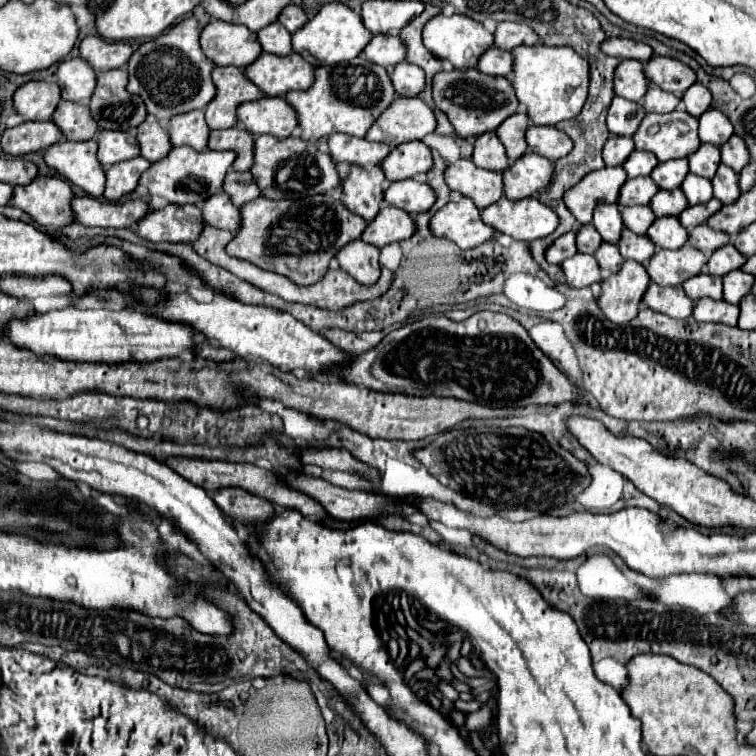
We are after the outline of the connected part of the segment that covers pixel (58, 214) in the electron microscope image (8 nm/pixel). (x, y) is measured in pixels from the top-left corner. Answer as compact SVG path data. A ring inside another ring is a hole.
M38 176L32 184L28 184L24 188L16 188L16 192L12 196L12 206L30 214L32 220L36 220L44 228L62 228L62 226L68 226L74 222L74 212L70 206L72 198L74 198L72 186L66 180L52 178L52 176Z

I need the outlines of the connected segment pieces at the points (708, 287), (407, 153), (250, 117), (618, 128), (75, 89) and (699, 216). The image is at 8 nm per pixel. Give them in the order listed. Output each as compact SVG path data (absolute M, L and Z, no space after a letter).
M702 272L700 276L686 280L682 288L684 292L688 292L688 296L692 296L692 300L700 300L700 298L722 300L722 278L716 278L708 272Z
M412 142L412 144L400 144L390 154L388 160L384 160L382 170L386 174L388 182L408 180L414 174L428 172L432 168L432 152L424 142Z
M268 98L244 102L238 108L240 126L254 136L272 134L276 138L288 138L298 126L296 110L284 98Z
M616 96L608 110L608 130L616 136L634 136L646 110L640 102L630 102Z
M70 58L60 62L56 70L58 84L62 88L62 98L80 102L88 100L96 88L96 72L82 58Z
M712 198L708 204L698 204L698 206L690 206L688 210L684 210L678 218L684 224L684 228L694 228L704 224L712 214L716 214L720 210L720 200Z

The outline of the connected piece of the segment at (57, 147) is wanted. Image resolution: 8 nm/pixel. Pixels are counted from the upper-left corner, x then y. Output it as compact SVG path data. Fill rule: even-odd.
M62 140L60 144L54 144L48 150L44 160L70 184L80 186L94 198L102 198L106 174L96 158L96 150L98 144L94 140L88 142Z

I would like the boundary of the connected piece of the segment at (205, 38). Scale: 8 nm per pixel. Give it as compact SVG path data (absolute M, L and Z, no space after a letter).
M212 20L200 34L204 54L218 66L250 66L260 54L258 36L240 24Z

